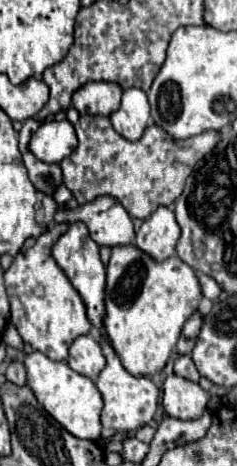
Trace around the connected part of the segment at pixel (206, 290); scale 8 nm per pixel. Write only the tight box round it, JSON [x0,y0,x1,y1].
[197,271,221,299]

